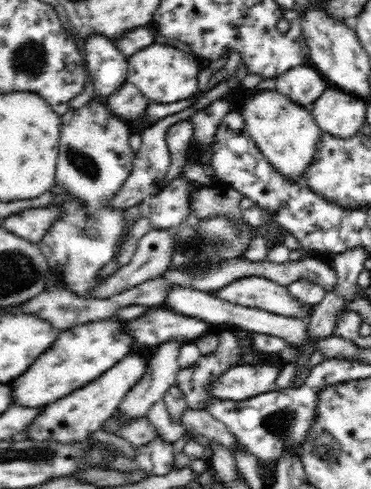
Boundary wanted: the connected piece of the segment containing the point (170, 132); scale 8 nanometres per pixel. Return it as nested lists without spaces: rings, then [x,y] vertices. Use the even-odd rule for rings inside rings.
[[[189,121],[176,122],[167,129],[165,142],[169,150],[170,168],[164,182],[165,185],[172,179],[183,173],[188,161],[187,147],[193,133],[193,126]]]

